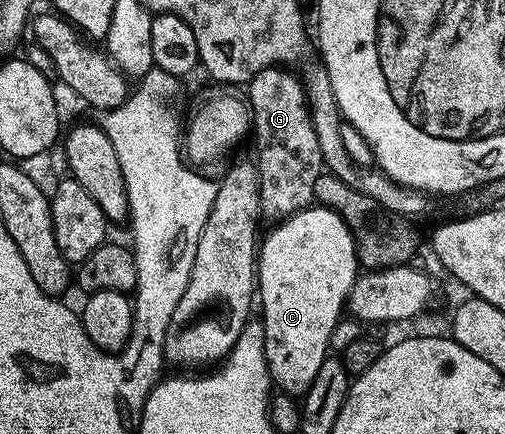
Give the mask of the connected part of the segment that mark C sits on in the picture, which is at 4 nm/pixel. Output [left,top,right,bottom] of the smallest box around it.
[256,205,359,397]

